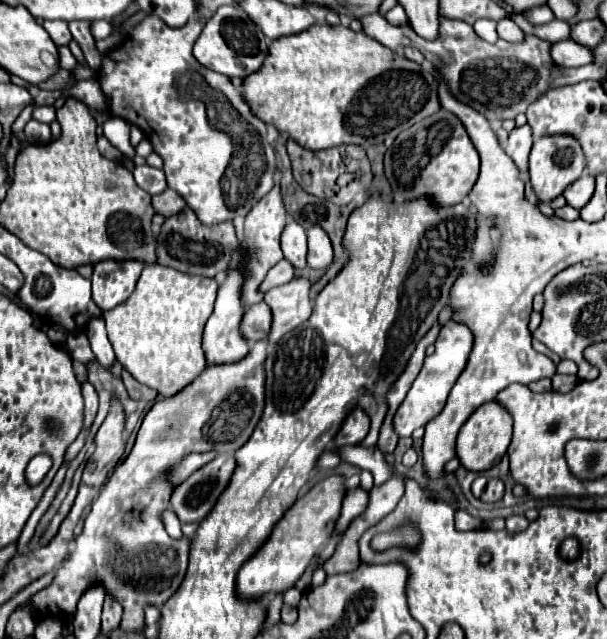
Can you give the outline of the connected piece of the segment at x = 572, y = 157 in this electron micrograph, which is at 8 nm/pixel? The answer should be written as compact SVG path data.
M550 135L534 141L528 173L530 173L530 183L536 193L536 199L550 203L558 195L562 195L564 189L570 187L584 173L584 153L580 151L580 143L568 139L568 135L558 135L558 137Z

